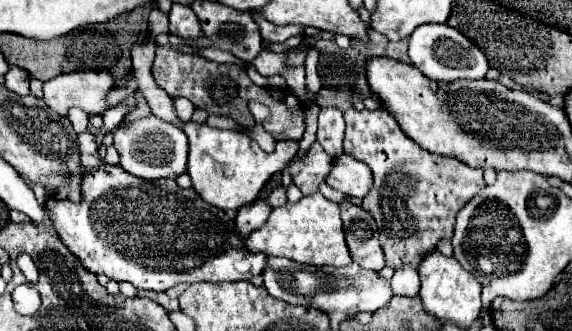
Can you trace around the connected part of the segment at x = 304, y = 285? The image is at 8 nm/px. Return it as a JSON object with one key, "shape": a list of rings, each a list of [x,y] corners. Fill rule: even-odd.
{"shape":[[[268,257],[266,273],[262,273],[262,277],[264,277],[266,291],[274,299],[282,299],[294,305],[314,307],[324,313],[334,313],[334,311],[340,311],[344,315],[356,315],[362,311],[374,313],[376,309],[384,307],[392,299],[390,281],[382,279],[376,271],[362,269],[356,263],[344,267],[312,267],[312,265],[294,263],[290,259]],[[300,273],[306,273],[306,277],[302,277]]]}

